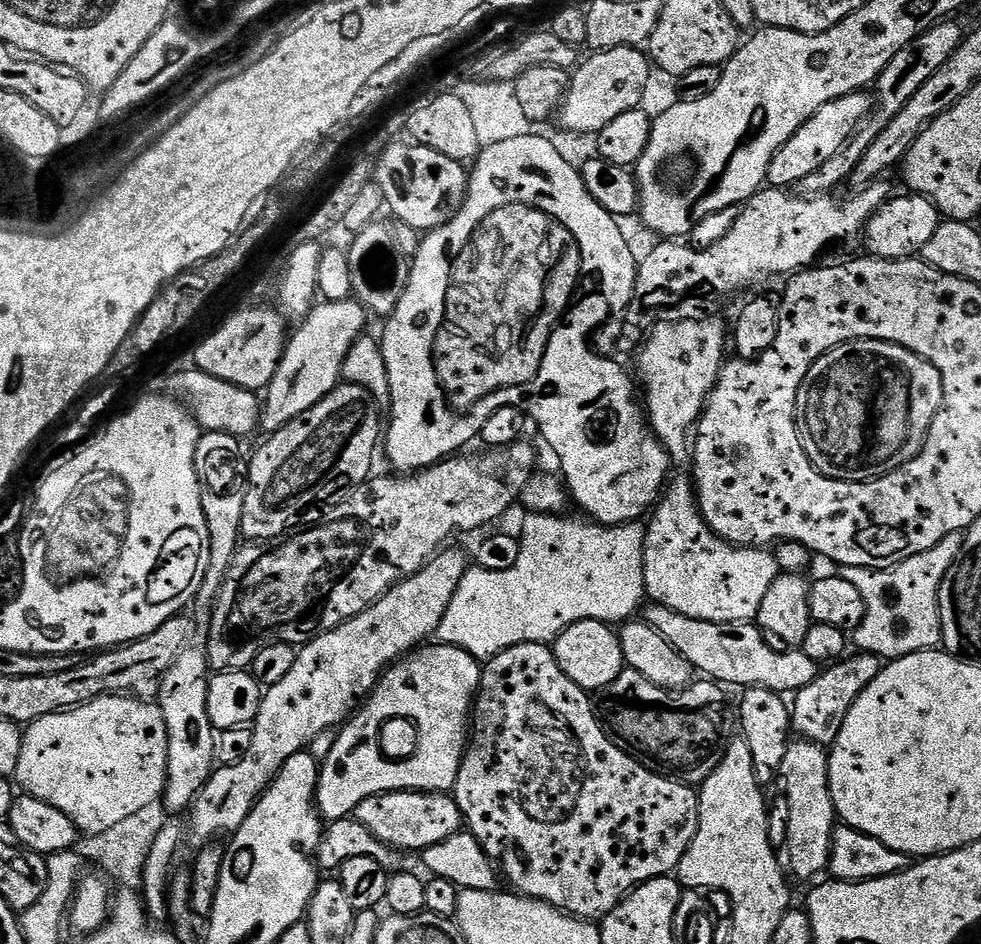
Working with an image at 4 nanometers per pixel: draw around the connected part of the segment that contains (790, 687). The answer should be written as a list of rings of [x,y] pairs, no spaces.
[[[649,603],[643,612],[644,623],[658,630],[658,634],[662,634],[662,638],[666,638],[666,642],[670,642],[670,646],[674,646],[674,650],[678,650],[678,654],[682,654],[682,658],[686,658],[697,673],[721,685],[737,684],[740,690],[765,688],[771,692],[795,694],[810,686],[818,675],[817,664],[806,658],[803,650],[781,650],[773,646],[755,623],[742,620],[729,624],[706,622],[686,618],[686,614],[678,614],[678,610],[653,603]]]

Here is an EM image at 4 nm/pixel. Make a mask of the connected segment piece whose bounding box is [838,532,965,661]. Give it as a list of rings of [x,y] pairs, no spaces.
[[[964,532],[950,534],[942,538],[938,546],[922,554],[914,554],[914,558],[906,558],[893,568],[839,569],[838,574],[846,578],[846,582],[851,582],[858,589],[858,594],[862,594],[862,602],[866,606],[866,614],[854,633],[861,653],[889,661],[941,647],[940,583],[956,560],[964,538]]]

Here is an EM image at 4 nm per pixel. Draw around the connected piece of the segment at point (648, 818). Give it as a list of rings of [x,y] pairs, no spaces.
[[[519,644],[518,646],[510,646],[510,650],[502,650],[498,655],[493,656],[491,660],[483,665],[480,673],[480,690],[474,701],[472,715],[470,717],[470,739],[464,749],[464,760],[460,764],[458,770],[458,778],[456,779],[456,787],[454,789],[454,799],[460,808],[460,815],[464,817],[464,822],[467,831],[471,832],[473,838],[482,846],[482,850],[493,865],[498,869],[499,875],[504,876],[513,884],[511,887],[515,889],[521,896],[528,896],[531,900],[541,900],[543,904],[551,904],[552,907],[560,909],[562,912],[567,912],[569,916],[579,916],[581,920],[589,922],[599,922],[605,916],[610,914],[610,910],[614,910],[614,906],[618,906],[623,902],[625,896],[638,885],[644,884],[648,880],[653,880],[659,876],[667,876],[675,873],[679,869],[682,858],[686,854],[686,850],[690,846],[690,842],[694,838],[694,834],[698,830],[698,818],[700,817],[700,797],[697,789],[691,784],[684,784],[680,780],[673,780],[670,776],[661,776],[660,773],[652,771],[646,764],[640,763],[639,760],[632,756],[626,755],[625,752],[618,746],[614,746],[614,742],[608,737],[604,731],[604,725],[596,716],[596,709],[593,701],[590,699],[589,693],[578,687],[573,680],[568,677],[558,666],[556,661],[555,651],[547,644]]]

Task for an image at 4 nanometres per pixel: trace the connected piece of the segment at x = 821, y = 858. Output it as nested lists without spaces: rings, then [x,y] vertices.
[[[797,739],[789,743],[786,758],[782,758],[779,779],[784,780],[784,796],[788,799],[786,868],[793,877],[808,880],[827,869],[832,853],[832,831],[838,826],[836,807],[830,794],[828,752],[809,740]]]

